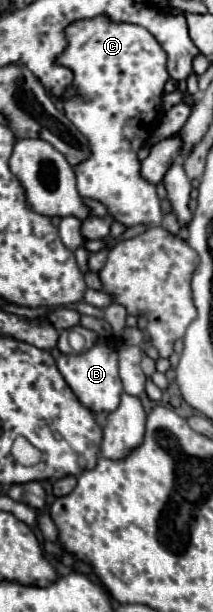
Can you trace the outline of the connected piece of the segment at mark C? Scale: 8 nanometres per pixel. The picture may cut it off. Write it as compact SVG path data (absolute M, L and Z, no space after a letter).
M106 17L72 23L66 29L68 47L58 63L72 69L74 83L64 95L66 117L86 135L92 157L76 167L82 199L100 201L114 221L130 227L136 223L160 225L162 209L156 187L138 175L138 149L162 117L162 93L168 81L166 53L160 43L144 35L138 25L110 23Z

